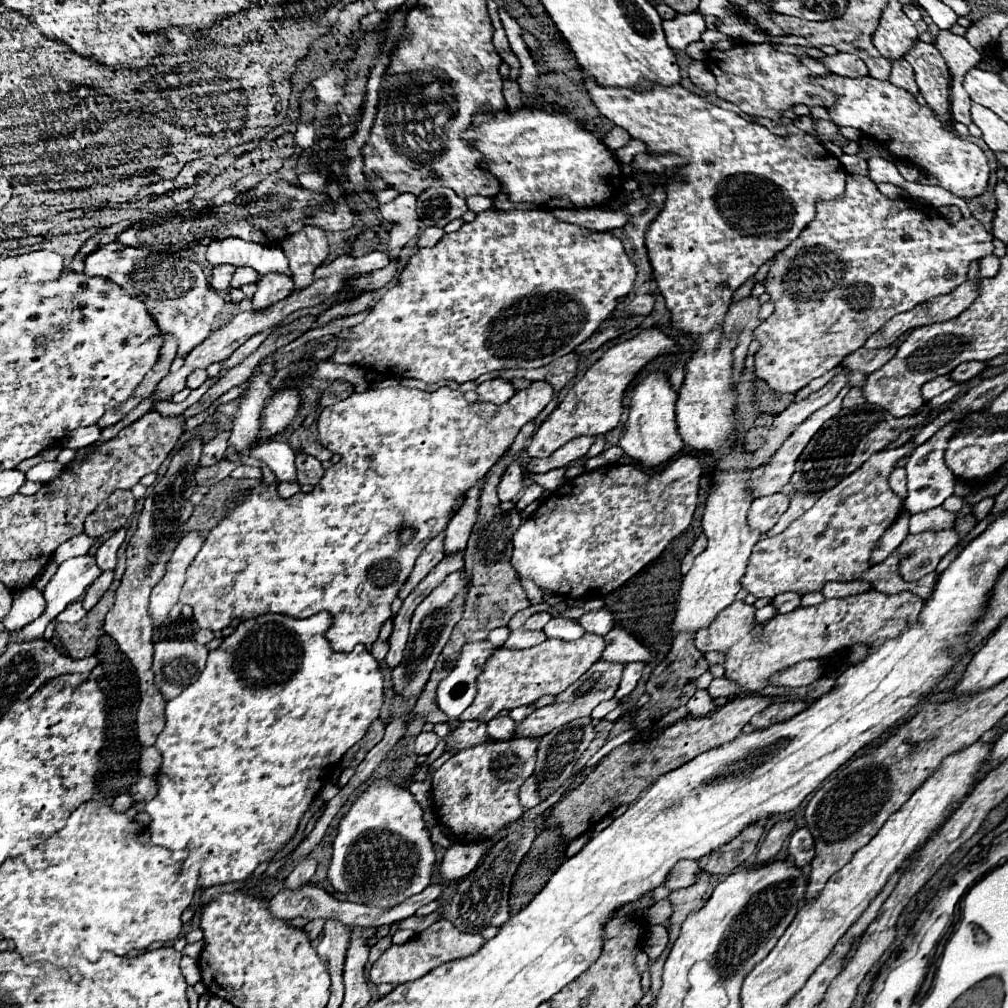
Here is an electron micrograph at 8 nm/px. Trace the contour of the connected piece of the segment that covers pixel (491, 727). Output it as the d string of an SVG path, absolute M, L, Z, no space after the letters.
M499 715L487 723L487 735L493 741L509 741L515 735L515 721L509 715Z

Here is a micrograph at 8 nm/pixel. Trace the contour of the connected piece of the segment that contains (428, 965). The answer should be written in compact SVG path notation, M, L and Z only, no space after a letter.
M437 921L431 927L427 927L425 931L421 931L419 935L415 935L411 941L403 943L403 945L391 945L371 967L369 975L373 983L407 983L407 981L415 981L421 979L423 975L427 975L433 967L453 961L453 959L461 959L467 957L471 953L477 953L483 947L485 939L479 933L461 933L457 927L453 927L449 921Z

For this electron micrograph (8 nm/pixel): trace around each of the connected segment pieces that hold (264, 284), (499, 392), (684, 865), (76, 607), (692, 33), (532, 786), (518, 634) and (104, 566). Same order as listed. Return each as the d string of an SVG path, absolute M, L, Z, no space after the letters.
M279 273L259 277L257 293L253 295L253 309L257 309L257 311L267 309L267 307L275 305L277 301L289 297L293 291L295 291L295 285L293 285L291 277L283 277Z
M491 379L491 381L485 381L477 387L477 393L479 393L479 399L481 401L491 401L491 403L499 403L503 405L505 401L511 399L511 395L515 393L515 389L511 391L511 383L505 381L505 379Z
M679 861L679 865L671 871L665 887L669 889L683 889L697 881L699 871L703 869L703 861Z
M75 601L75 603L67 605L67 609L57 617L57 623L77 623L77 621L81 621L85 617L85 613L87 611L83 609L81 601Z
M699 11L689 15L677 15L675 19L663 21L665 37L671 49L683 51L689 43L701 41L701 35L705 31L705 21Z
M529 777L529 779L523 783L523 787L521 787L521 791L519 791L519 799L521 799L521 805L523 805L525 809L531 809L531 807L535 807L535 805L541 803L535 777Z
M525 627L521 629L515 629L511 631L509 639L505 641L505 647L507 649L529 649L529 647L535 647L539 643L543 643L547 637L543 631L529 631Z
M125 529L115 531L99 549L97 549L97 565L101 571L115 571L117 567L117 549L125 539Z

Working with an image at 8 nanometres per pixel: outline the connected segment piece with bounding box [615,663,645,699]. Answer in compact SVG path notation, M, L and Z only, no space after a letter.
M629 663L629 665L625 667L621 685L619 685L617 693L615 693L617 699L627 697L627 695L637 687L637 683L639 683L639 679L641 679L641 673L643 673L643 667L645 667L645 663Z

